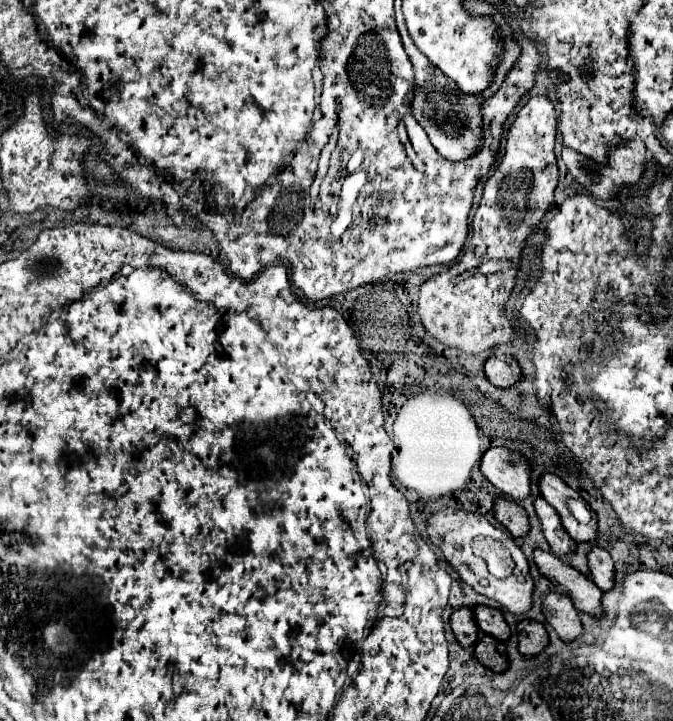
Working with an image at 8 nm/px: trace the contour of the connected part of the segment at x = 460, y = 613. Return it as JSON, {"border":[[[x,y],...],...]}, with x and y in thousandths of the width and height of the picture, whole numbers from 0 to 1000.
{"border":[[[684,842],[672,850],[669,856],[669,867],[672,867],[672,875],[681,886],[681,892],[689,897],[689,900],[701,900],[710,886],[713,886],[713,872],[707,867],[707,859],[704,859],[704,847],[698,842]]]}

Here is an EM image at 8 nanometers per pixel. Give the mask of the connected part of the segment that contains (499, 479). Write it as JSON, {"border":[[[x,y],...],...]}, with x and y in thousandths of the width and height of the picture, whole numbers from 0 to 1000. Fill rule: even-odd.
{"border":[[[731,620],[716,634],[719,662],[758,692],[782,692],[788,687],[790,642],[755,620]]]}

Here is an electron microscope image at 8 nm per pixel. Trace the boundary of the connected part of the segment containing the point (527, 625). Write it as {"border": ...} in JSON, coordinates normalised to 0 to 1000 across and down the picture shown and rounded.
{"border":[[[776,861],[770,867],[770,886],[773,886],[773,906],[782,911],[802,908],[808,897],[817,892],[808,867],[790,861]]]}

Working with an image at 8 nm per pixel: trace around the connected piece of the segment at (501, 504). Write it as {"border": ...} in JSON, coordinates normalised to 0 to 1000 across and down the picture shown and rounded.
{"border":[[[740,692],[734,700],[734,712],[740,725],[746,725],[761,745],[779,745],[788,736],[788,725],[785,725],[785,712],[767,700],[764,695],[755,692]]]}

